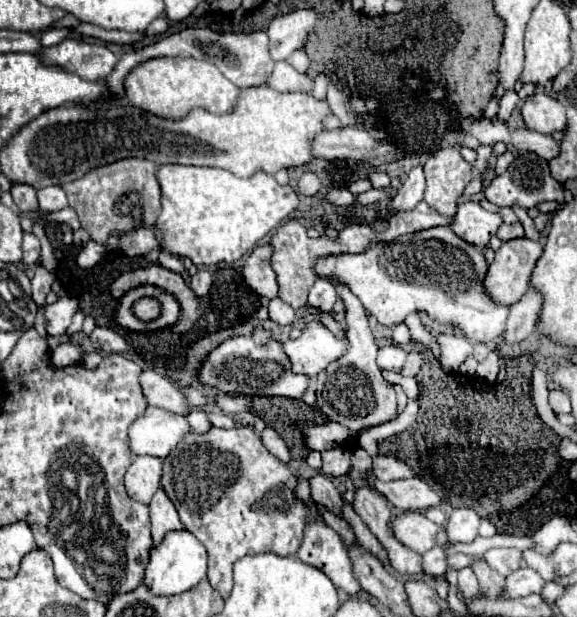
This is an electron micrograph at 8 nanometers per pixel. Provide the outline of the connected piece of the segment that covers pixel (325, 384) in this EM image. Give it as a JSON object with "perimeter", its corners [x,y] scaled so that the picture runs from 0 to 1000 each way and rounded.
{"perimeter":[[[581,455],[581,472],[598,491],[598,533],[605,549],[605,569],[574,588],[560,605],[549,608],[549,660],[574,679],[605,695],[626,695],[640,689],[653,689],[664,682],[685,679],[685,630],[660,611],[660,598],[650,588],[653,559],[640,530],[640,517],[633,511],[629,491],[619,478],[591,455]]]}

